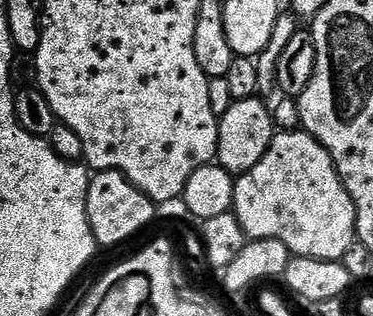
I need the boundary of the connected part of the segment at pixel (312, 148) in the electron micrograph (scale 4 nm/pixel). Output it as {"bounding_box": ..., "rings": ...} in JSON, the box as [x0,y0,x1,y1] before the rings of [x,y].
{"bounding_box":[232,129,355,261],"rings":[[[304,129],[274,134],[263,161],[234,182],[232,212],[250,240],[278,239],[302,259],[341,261],[355,247],[355,205],[327,149]]]}

